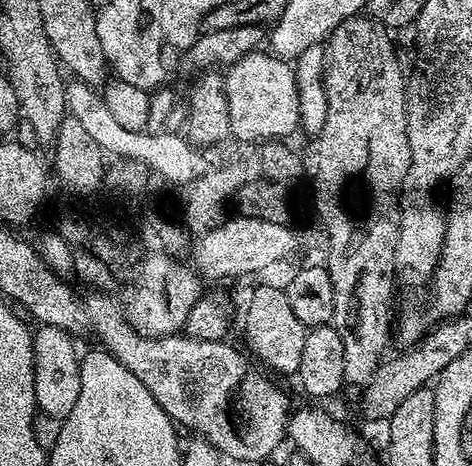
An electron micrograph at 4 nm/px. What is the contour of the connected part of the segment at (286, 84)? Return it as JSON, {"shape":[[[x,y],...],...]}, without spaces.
{"shape":[[[253,52],[231,63],[227,70],[223,77],[226,98],[230,104],[230,128],[233,139],[263,144],[269,140],[287,139],[287,134],[298,130],[298,84],[291,61],[277,58],[271,52]]]}

